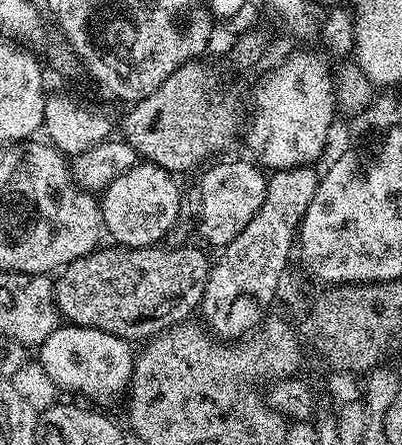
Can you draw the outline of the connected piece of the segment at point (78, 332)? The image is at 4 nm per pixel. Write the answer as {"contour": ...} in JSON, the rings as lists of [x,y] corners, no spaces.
{"contour":[[[61,324],[39,348],[41,370],[57,386],[82,394],[93,404],[113,402],[128,391],[133,377],[135,350],[128,341],[111,332],[97,330],[95,327]]]}

